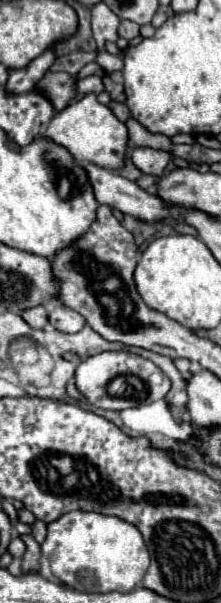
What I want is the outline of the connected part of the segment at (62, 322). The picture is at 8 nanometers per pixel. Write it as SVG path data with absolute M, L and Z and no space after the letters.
M57 305L49 311L49 323L57 329L57 331L63 331L63 333L77 333L83 329L85 325L85 319L73 311L71 307L65 307L65 305Z

